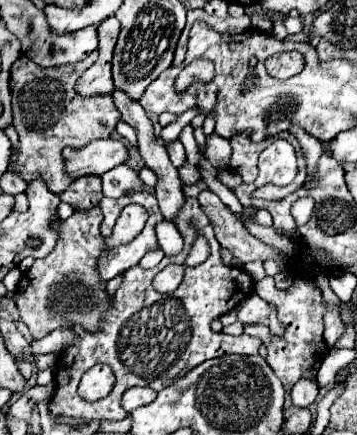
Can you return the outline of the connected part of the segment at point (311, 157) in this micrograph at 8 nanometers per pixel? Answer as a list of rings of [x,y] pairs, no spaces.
[[[292,127],[290,133],[300,141],[300,147],[302,147],[302,153],[304,153],[304,159],[306,159],[306,167],[308,167],[308,175],[312,175],[316,169],[318,169],[318,161],[322,157],[322,145],[316,137],[308,135],[302,127]]]

